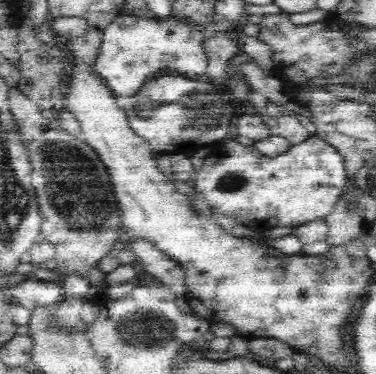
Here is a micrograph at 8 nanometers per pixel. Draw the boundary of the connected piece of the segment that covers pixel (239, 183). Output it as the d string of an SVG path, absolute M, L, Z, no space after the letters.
M271 135L253 146L244 146L236 139L230 138L211 143L209 147L211 154L196 172L194 188L199 195L198 198L192 199L203 212L217 209L245 227L255 227L258 230L271 226L293 228L326 219L334 210L338 195L345 185L346 175L342 157L332 146L315 136L294 145L282 136Z

